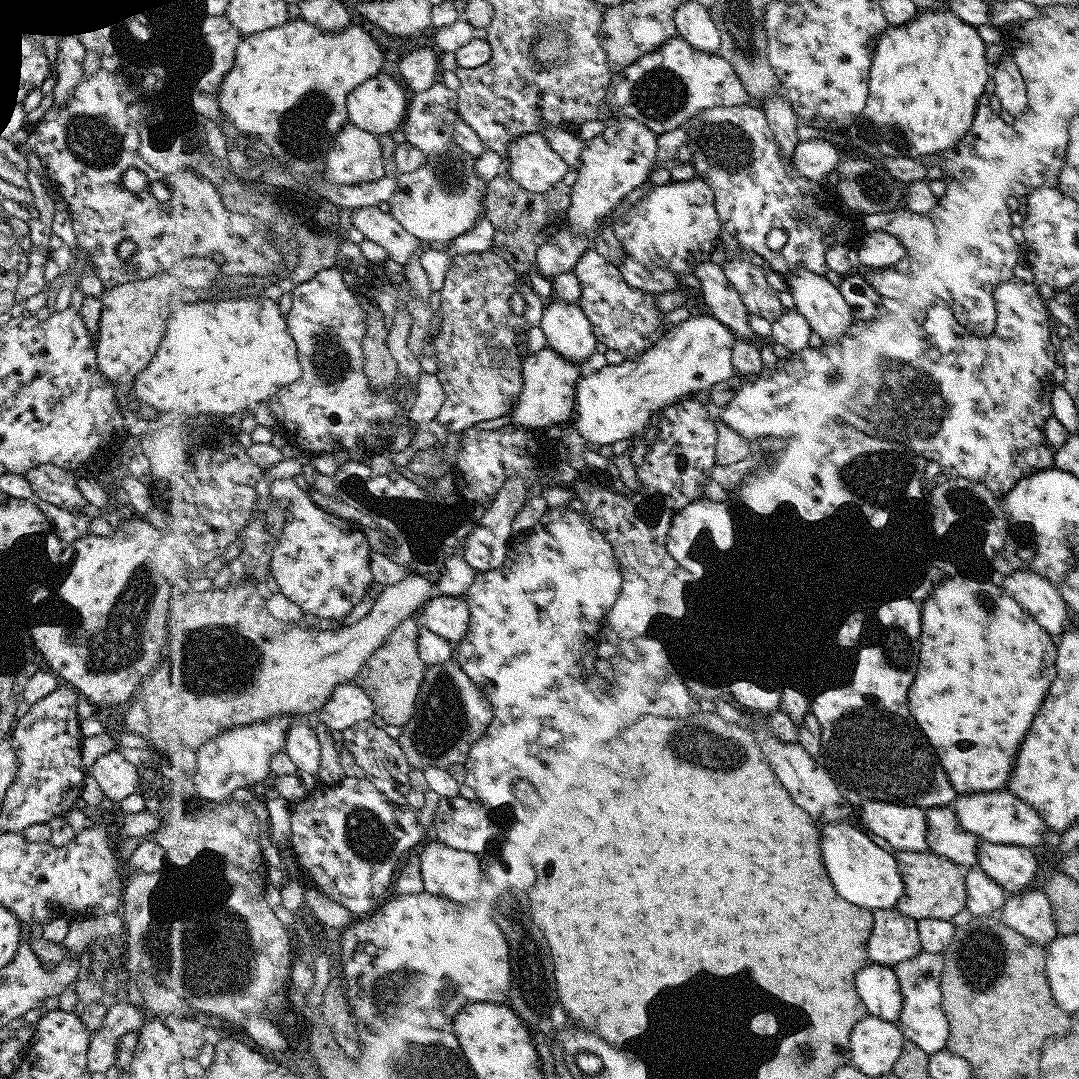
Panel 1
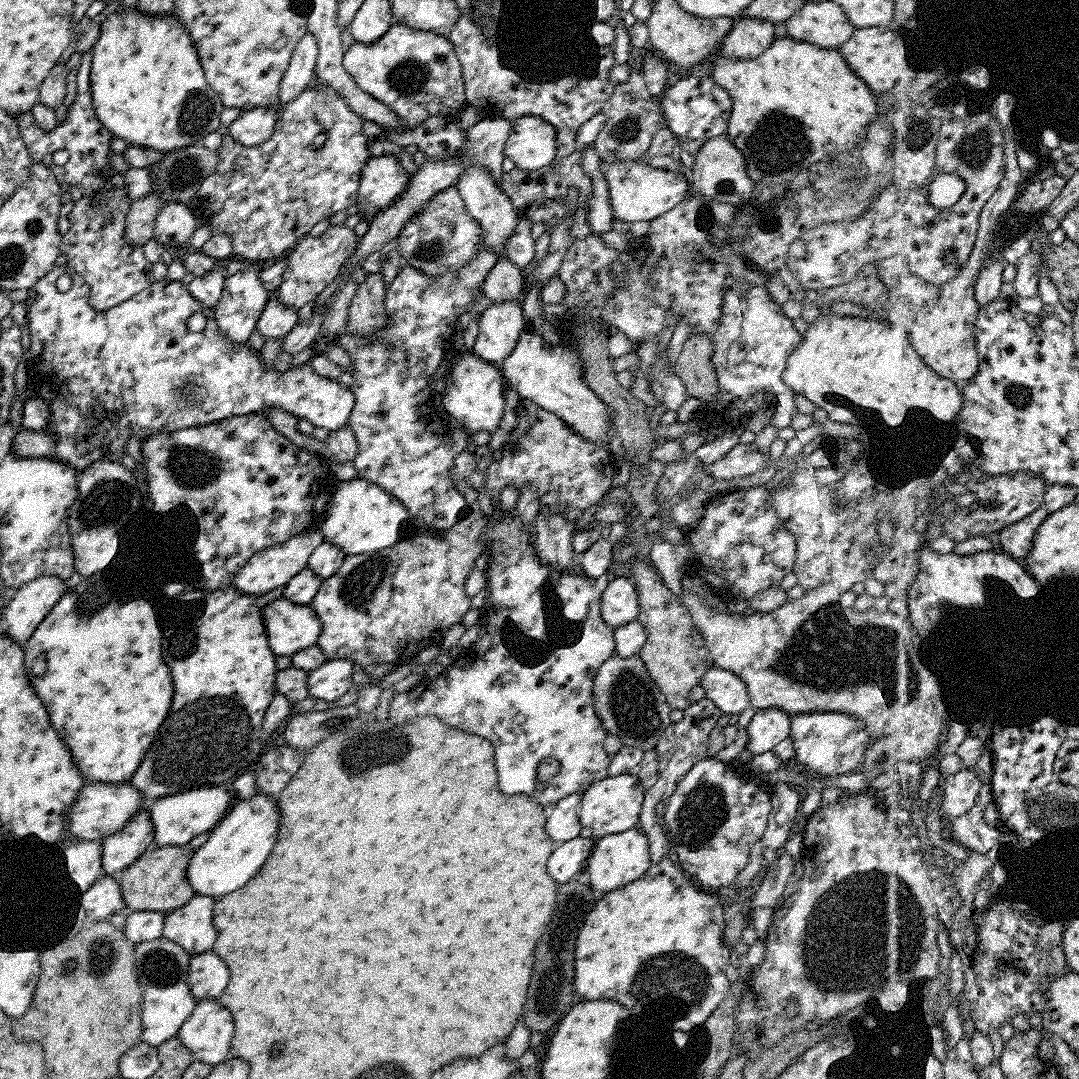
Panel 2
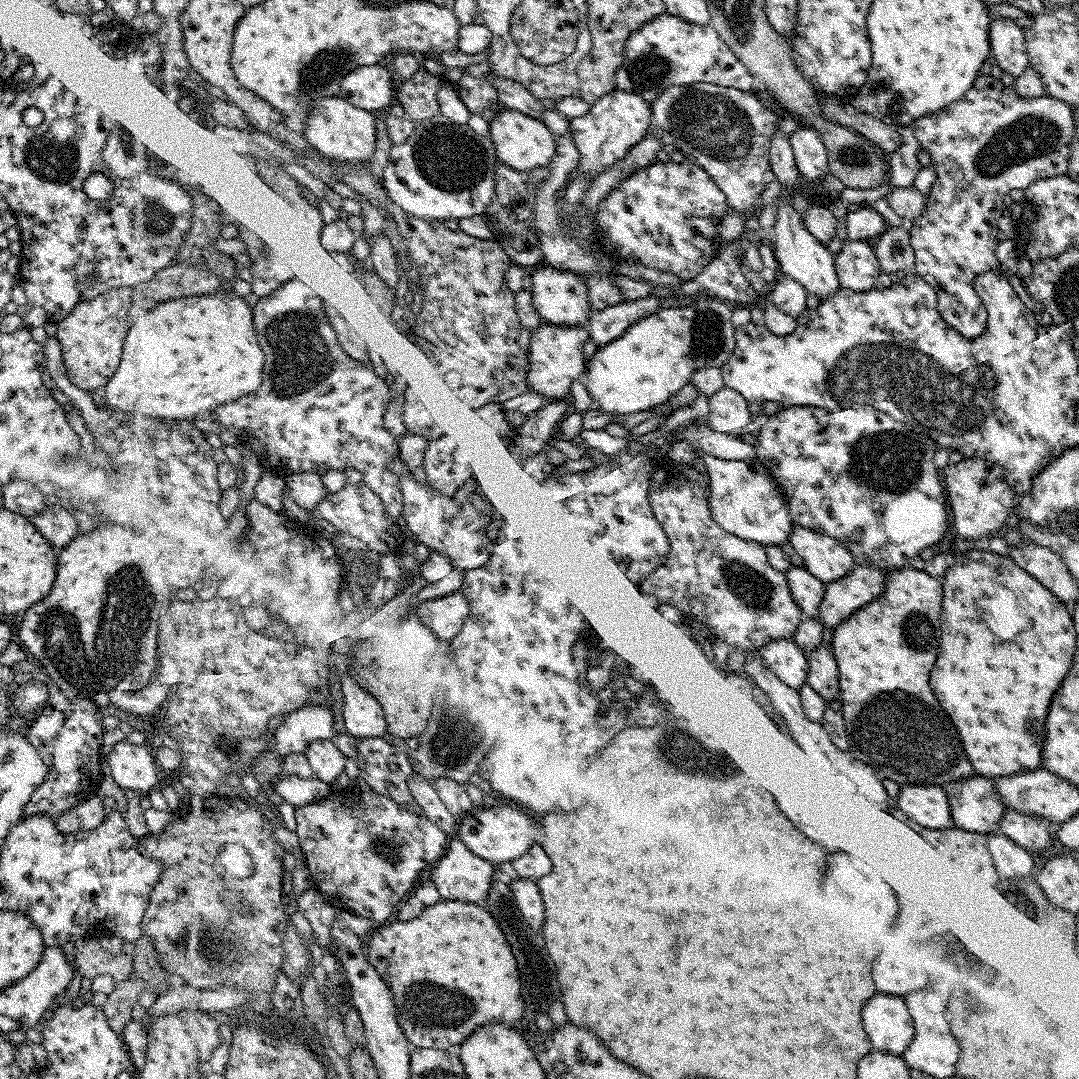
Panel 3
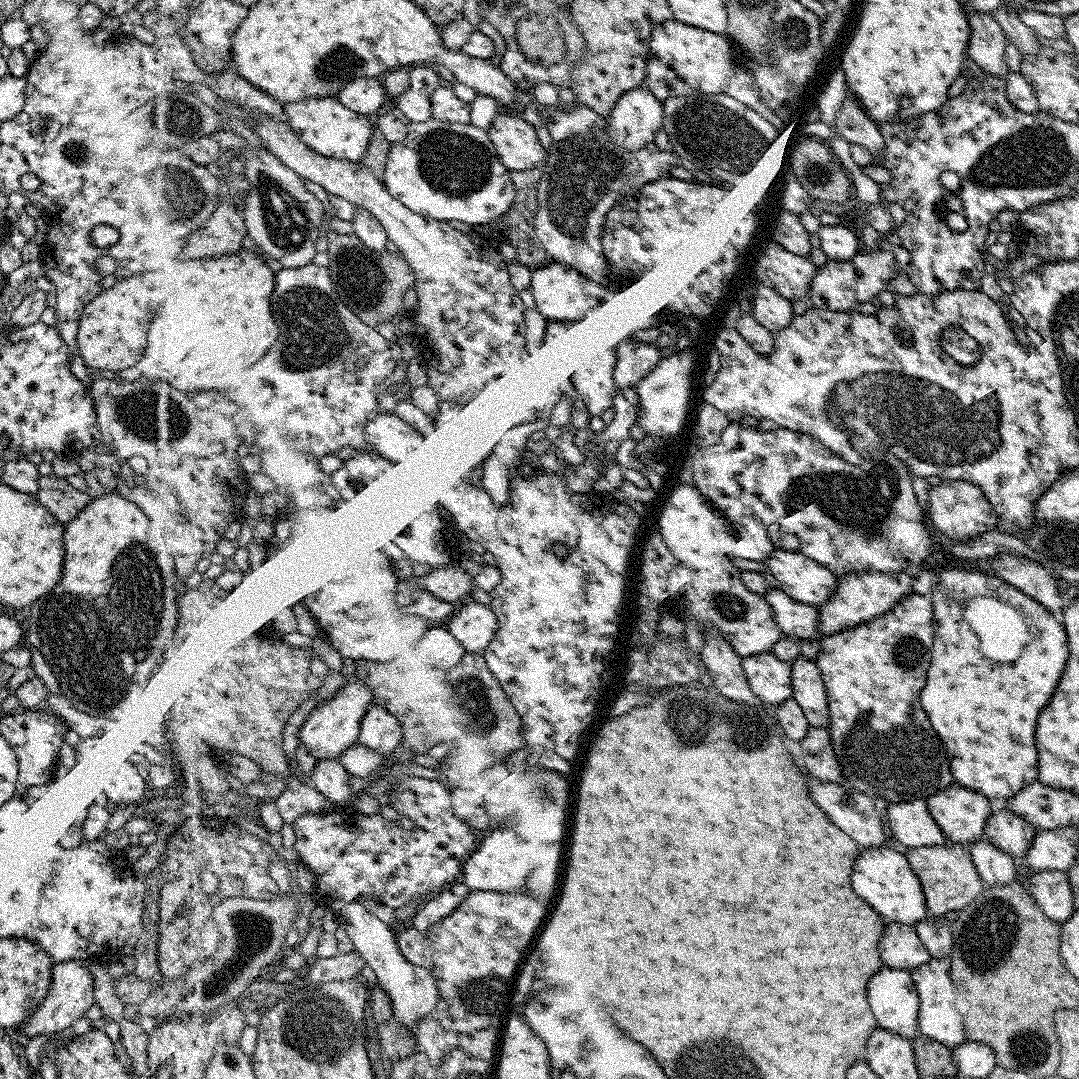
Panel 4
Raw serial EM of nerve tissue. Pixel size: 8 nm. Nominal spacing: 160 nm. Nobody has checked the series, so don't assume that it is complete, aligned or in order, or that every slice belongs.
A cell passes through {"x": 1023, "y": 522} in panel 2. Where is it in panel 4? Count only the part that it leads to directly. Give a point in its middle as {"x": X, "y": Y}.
{"x": 57, "y": 495}

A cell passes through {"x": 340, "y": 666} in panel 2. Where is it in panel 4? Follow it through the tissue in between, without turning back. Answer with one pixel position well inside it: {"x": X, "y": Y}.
{"x": 770, "y": 676}

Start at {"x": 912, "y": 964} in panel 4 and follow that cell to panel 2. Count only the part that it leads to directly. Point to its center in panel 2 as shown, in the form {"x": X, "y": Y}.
{"x": 188, "y": 927}

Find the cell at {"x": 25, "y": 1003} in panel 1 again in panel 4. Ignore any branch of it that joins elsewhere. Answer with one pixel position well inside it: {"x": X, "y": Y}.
{"x": 71, "y": 992}

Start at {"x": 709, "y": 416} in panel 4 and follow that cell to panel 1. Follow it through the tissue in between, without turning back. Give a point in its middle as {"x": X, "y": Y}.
{"x": 732, "y": 447}

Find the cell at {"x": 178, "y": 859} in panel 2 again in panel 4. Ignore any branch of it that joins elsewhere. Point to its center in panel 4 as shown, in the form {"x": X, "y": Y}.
{"x": 950, "y": 883}

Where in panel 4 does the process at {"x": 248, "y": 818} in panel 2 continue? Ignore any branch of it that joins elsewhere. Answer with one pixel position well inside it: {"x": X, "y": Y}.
{"x": 882, "y": 878}

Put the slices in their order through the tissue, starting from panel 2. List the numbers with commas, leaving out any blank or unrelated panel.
2, 1, 3, 4

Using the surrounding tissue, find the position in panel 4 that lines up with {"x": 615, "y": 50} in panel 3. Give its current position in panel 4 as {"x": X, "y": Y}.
{"x": 624, "y": 60}

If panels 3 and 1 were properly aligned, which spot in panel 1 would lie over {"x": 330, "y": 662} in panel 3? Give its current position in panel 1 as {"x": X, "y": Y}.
{"x": 315, "y": 654}

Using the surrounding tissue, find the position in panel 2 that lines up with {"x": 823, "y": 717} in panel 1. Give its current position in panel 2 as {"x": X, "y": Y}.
{"x": 255, "y": 711}

